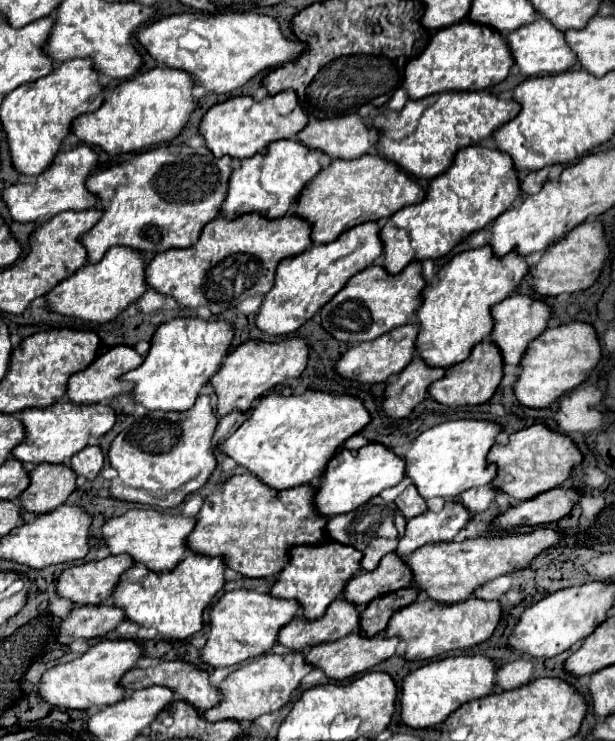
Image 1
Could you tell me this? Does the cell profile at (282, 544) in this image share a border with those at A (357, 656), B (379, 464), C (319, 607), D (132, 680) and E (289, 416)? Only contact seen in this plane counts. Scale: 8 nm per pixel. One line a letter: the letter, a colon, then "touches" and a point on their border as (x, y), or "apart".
A: apart
B: touches (315, 503)
C: touches (297, 546)
D: apart
E: touches (276, 487)

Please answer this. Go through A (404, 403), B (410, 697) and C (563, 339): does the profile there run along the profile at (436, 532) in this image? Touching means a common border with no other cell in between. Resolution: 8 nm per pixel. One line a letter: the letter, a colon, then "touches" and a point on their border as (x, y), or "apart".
A: apart
B: apart
C: apart

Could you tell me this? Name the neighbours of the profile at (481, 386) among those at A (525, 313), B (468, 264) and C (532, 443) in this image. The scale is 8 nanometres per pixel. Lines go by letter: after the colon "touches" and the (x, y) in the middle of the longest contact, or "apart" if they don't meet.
A: touches (499, 350)
B: touches (468, 355)
C: apart

